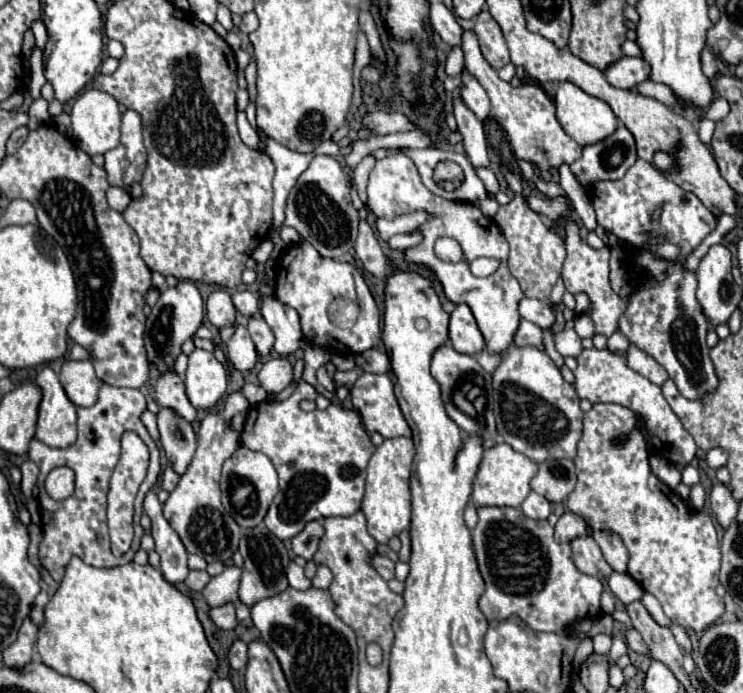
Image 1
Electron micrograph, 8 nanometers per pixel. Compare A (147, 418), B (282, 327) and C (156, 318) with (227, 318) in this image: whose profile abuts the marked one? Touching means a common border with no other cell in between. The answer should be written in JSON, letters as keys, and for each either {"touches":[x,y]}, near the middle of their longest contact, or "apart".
{"A":"apart","B":"apart","C":{"touches":[204,306]}}

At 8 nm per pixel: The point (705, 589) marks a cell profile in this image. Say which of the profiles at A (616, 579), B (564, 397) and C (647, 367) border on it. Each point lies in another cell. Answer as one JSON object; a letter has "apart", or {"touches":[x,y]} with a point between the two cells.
{"A":{"touches":[636,581]},"B":{"touches":[580,436]},"C":"apart"}

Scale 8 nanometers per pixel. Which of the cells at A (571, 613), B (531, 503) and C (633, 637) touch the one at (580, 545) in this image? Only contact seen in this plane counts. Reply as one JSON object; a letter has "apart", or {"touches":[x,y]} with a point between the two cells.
{"A":{"touches":[577,567]},"B":"apart","C":"apart"}

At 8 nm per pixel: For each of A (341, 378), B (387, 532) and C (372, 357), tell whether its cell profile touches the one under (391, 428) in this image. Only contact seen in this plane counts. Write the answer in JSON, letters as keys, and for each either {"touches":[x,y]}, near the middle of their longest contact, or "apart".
{"A":{"touches":[356,379]},"B":{"touches":[399,437]},"C":{"touches":[375,373]}}

